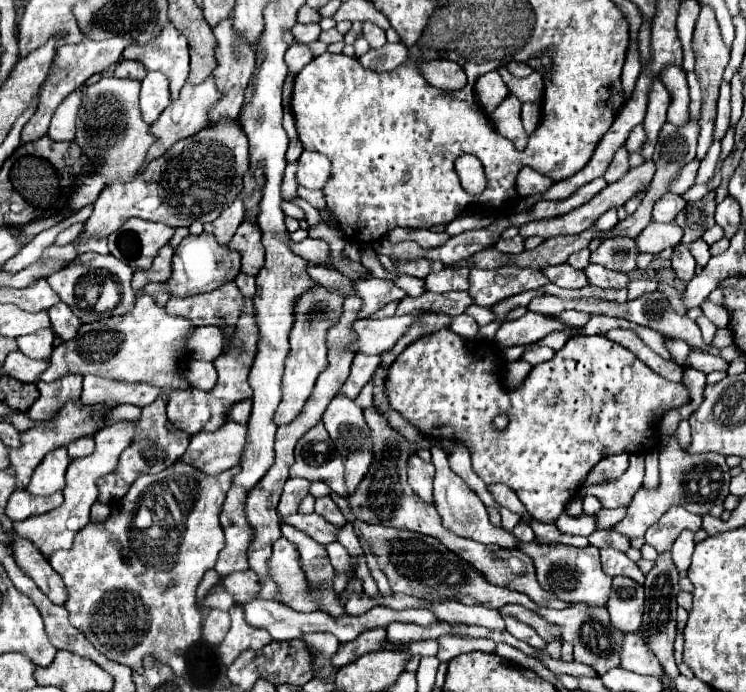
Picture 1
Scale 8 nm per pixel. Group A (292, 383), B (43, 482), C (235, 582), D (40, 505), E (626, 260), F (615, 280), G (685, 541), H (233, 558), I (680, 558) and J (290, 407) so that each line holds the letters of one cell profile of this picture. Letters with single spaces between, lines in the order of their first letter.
A J
B
C
D
E
F
G I
H

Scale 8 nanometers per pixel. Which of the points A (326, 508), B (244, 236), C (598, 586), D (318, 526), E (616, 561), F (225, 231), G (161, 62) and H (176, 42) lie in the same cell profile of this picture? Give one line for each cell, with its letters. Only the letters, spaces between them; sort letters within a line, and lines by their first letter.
A
B
C
D
E
F
G H

